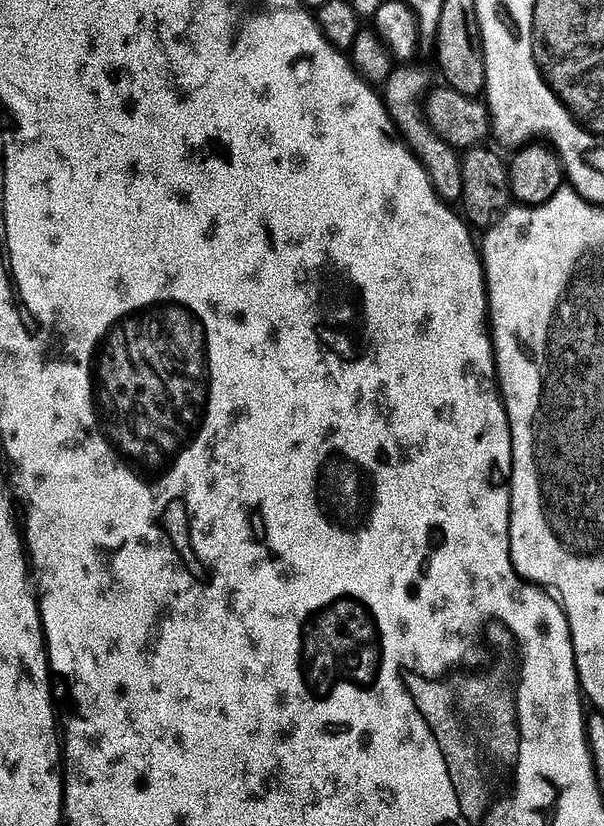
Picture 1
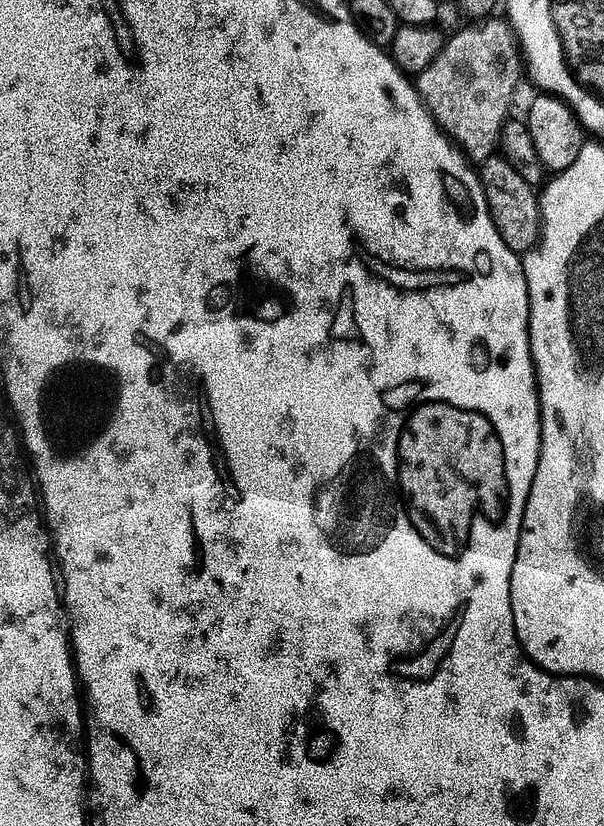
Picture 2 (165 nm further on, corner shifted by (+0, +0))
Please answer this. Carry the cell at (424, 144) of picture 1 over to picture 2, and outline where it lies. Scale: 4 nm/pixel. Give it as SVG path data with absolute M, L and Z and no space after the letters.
M489 18L475 26L468 26L472 28L462 29L457 36L449 35L442 54L438 54L438 58L434 58L434 62L430 62L430 66L415 81L416 90L423 98L428 113L436 119L436 125L476 166L497 155L505 125L513 115L512 99L516 96L520 76L522 80L522 53L516 33L507 19L496 19Z

